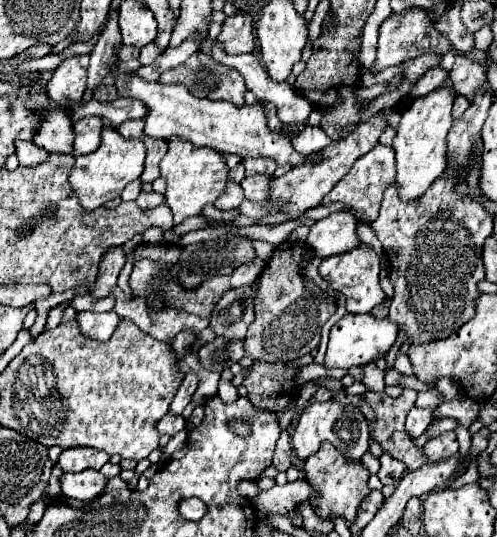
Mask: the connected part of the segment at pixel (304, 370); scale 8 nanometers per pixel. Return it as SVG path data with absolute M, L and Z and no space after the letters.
M307 364L307 366L301 366L301 370L297 374L297 382L305 384L305 382L317 380L317 378L337 378L337 380L341 380L343 376L345 376L343 370L325 368L325 366L319 366L319 364Z

